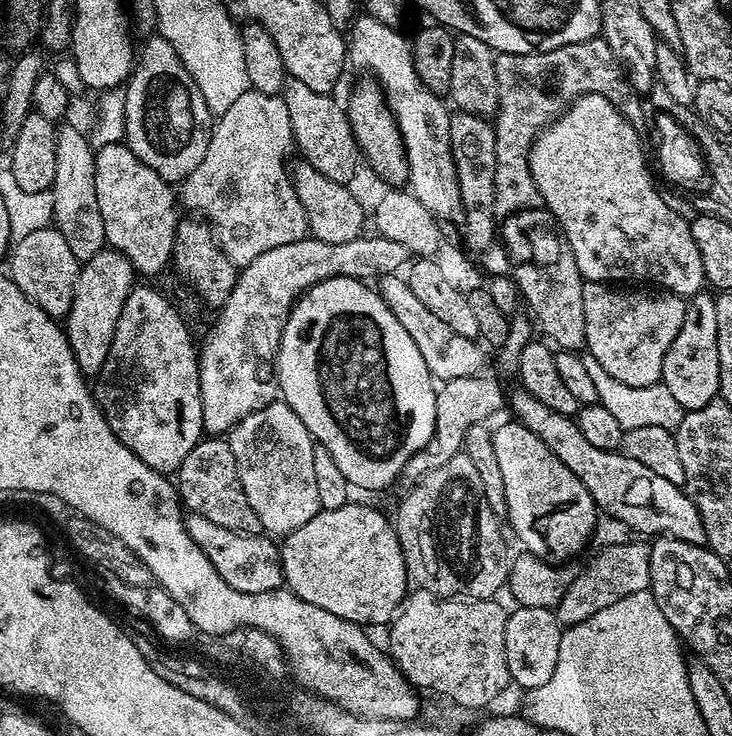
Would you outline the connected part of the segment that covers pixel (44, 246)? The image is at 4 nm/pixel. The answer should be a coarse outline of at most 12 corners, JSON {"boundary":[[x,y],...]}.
{"boundary":[[55,226],[11,245],[7,271],[48,316],[67,317],[81,261]]}

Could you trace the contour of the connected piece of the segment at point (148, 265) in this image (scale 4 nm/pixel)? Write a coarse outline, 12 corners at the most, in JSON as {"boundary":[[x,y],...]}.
{"boundary":[[127,143],[95,149],[107,247],[139,273],[172,263],[173,185]]}

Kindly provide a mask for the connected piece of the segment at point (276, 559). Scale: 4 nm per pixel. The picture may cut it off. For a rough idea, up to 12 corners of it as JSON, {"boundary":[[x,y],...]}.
{"boundary":[[189,515],[188,533],[214,570],[246,594],[285,587],[268,534]]}

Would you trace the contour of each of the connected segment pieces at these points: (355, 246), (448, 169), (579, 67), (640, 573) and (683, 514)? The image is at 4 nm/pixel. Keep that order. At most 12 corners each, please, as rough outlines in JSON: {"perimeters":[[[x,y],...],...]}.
{"perimeters":[[[379,234],[305,238],[239,269],[198,348],[205,433],[277,399],[292,305],[413,259]],[[357,15],[351,67],[387,97],[407,187],[444,222],[464,203],[449,105],[414,70],[411,39]],[[602,38],[497,55],[494,210],[544,199],[537,136],[593,92],[636,120],[641,93]],[[643,539],[606,545],[554,609],[586,622],[626,594],[649,591]],[[529,392],[515,419],[609,512],[648,538],[705,543],[681,485],[598,450]]]}

